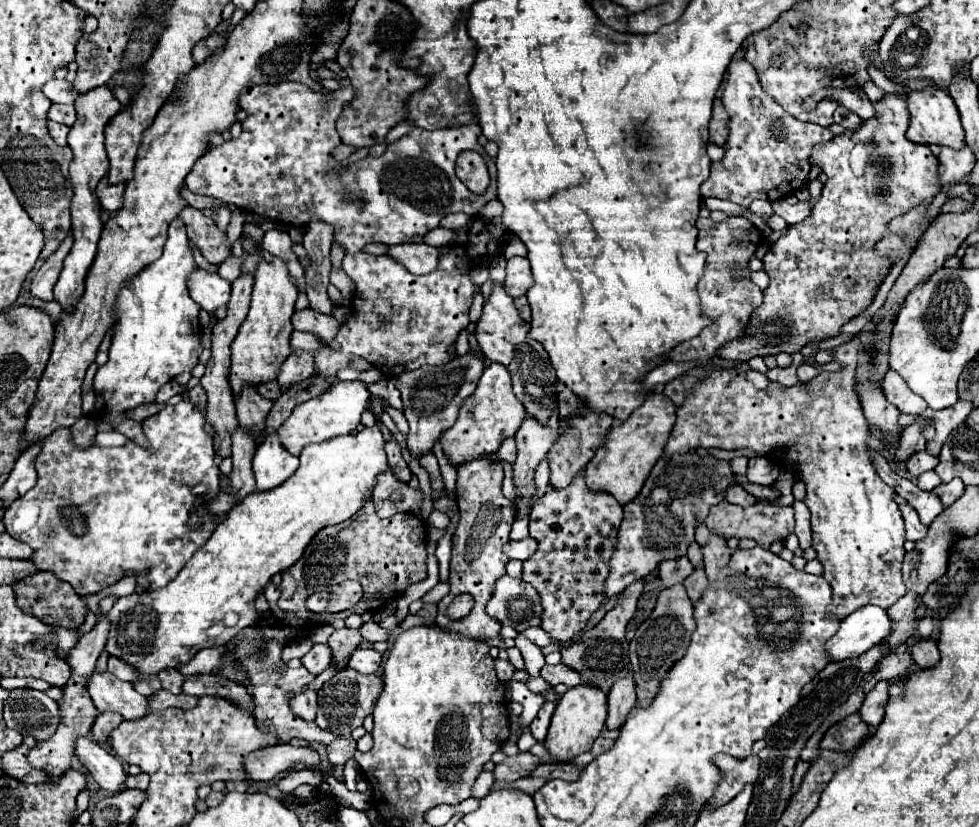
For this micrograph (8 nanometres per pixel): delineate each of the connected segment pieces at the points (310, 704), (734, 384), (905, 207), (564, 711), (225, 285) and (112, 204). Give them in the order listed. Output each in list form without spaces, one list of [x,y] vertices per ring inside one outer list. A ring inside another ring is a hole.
[[[304,688],[302,692],[296,692],[290,700],[290,706],[294,708],[296,716],[302,716],[304,720],[314,720],[316,712],[316,692],[312,688]]]
[[[862,332],[854,334],[850,342],[842,344],[842,346],[836,346],[832,350],[832,356],[834,356],[834,362],[838,362],[842,368],[836,370],[836,372],[820,372],[818,376],[814,376],[812,380],[808,382],[798,382],[794,386],[782,386],[780,382],[770,382],[766,390],[758,390],[754,388],[744,374],[736,374],[734,370],[716,370],[712,372],[708,378],[700,380],[698,384],[694,384],[688,392],[686,392],[686,398],[684,398],[684,404],[678,408],[678,420],[672,428],[672,434],[666,442],[666,448],[664,448],[664,458],[670,458],[674,454],[686,454],[694,448],[720,448],[720,450],[752,450],[756,456],[764,456],[764,458],[774,458],[778,460],[778,464],[782,468],[790,468],[796,478],[800,482],[806,484],[806,506],[810,508],[810,514],[812,514],[812,546],[816,550],[816,558],[824,564],[824,578],[828,580],[828,584],[832,586],[832,606],[830,606],[830,612],[834,612],[834,616],[838,616],[838,620],[846,618],[850,612],[854,612],[858,606],[864,606],[864,604],[876,604],[876,606],[882,606],[882,608],[890,608],[902,594],[904,594],[904,582],[902,582],[902,574],[900,574],[900,568],[902,568],[902,560],[904,560],[904,520],[902,520],[902,512],[898,508],[898,504],[894,502],[894,488],[890,488],[888,484],[884,484],[876,472],[876,466],[870,458],[870,446],[868,446],[868,438],[872,436],[870,434],[870,428],[866,424],[866,418],[864,418],[864,412],[862,412],[862,404],[860,404],[860,396],[856,392],[856,386],[858,386],[858,378],[856,378],[856,368],[858,368],[858,356],[860,356],[860,348],[862,348]]]
[[[886,94],[882,100],[874,102],[872,106],[874,106],[874,110],[876,110],[876,116],[874,116],[874,118],[864,120],[856,130],[844,130],[842,134],[834,136],[832,140],[814,146],[814,150],[812,150],[812,154],[810,154],[810,162],[816,164],[816,166],[820,166],[820,168],[824,170],[824,174],[828,176],[828,180],[826,180],[826,184],[824,184],[824,188],[822,188],[822,196],[820,196],[820,200],[816,202],[812,214],[810,214],[806,220],[802,220],[800,224],[794,224],[794,226],[790,228],[788,234],[780,236],[774,244],[770,244],[770,248],[768,248],[768,252],[766,252],[766,256],[764,256],[764,260],[762,260],[762,262],[764,262],[764,270],[766,270],[768,276],[770,276],[770,286],[768,286],[768,290],[764,292],[764,302],[762,302],[762,306],[756,308],[754,314],[752,314],[752,328],[746,332],[748,338],[742,338],[740,344],[738,344],[738,342],[726,344],[726,346],[718,352],[722,358],[748,362],[752,356],[766,356],[766,354],[778,354],[778,352],[794,354],[794,352],[798,352],[806,342],[810,342],[810,340],[820,340],[820,338],[836,336],[838,330],[840,330],[840,326],[842,326],[844,322],[848,322],[850,318],[854,318],[860,310],[864,310],[864,308],[870,304],[870,300],[872,300],[872,294],[874,294],[874,288],[876,288],[874,282],[882,276],[882,270],[884,270],[884,268],[882,268],[882,260],[878,260],[876,254],[874,254],[874,246],[876,246],[876,242],[886,234],[886,224],[888,224],[892,218],[896,218],[896,216],[900,216],[900,214],[906,214],[910,208],[918,206],[920,202],[930,202],[930,200],[940,192],[942,186],[940,186],[940,180],[938,180],[938,176],[940,176],[940,174],[938,174],[938,158],[930,152],[930,148],[928,148],[926,144],[914,144],[914,142],[910,142],[910,140],[906,138],[906,128],[908,128],[906,94]],[[878,160],[886,160],[886,176],[878,172],[878,170],[880,170]]]
[[[578,684],[566,690],[552,714],[552,724],[544,746],[550,750],[554,762],[570,762],[574,756],[588,752],[592,742],[600,736],[604,720],[608,716],[608,696],[594,684]]]
[[[198,268],[198,272],[190,276],[190,296],[200,304],[200,308],[214,316],[214,312],[230,300],[230,282]]]
[[[104,176],[98,184],[98,198],[102,210],[118,210],[122,206],[122,192],[125,190],[125,183],[108,184],[108,176]]]

